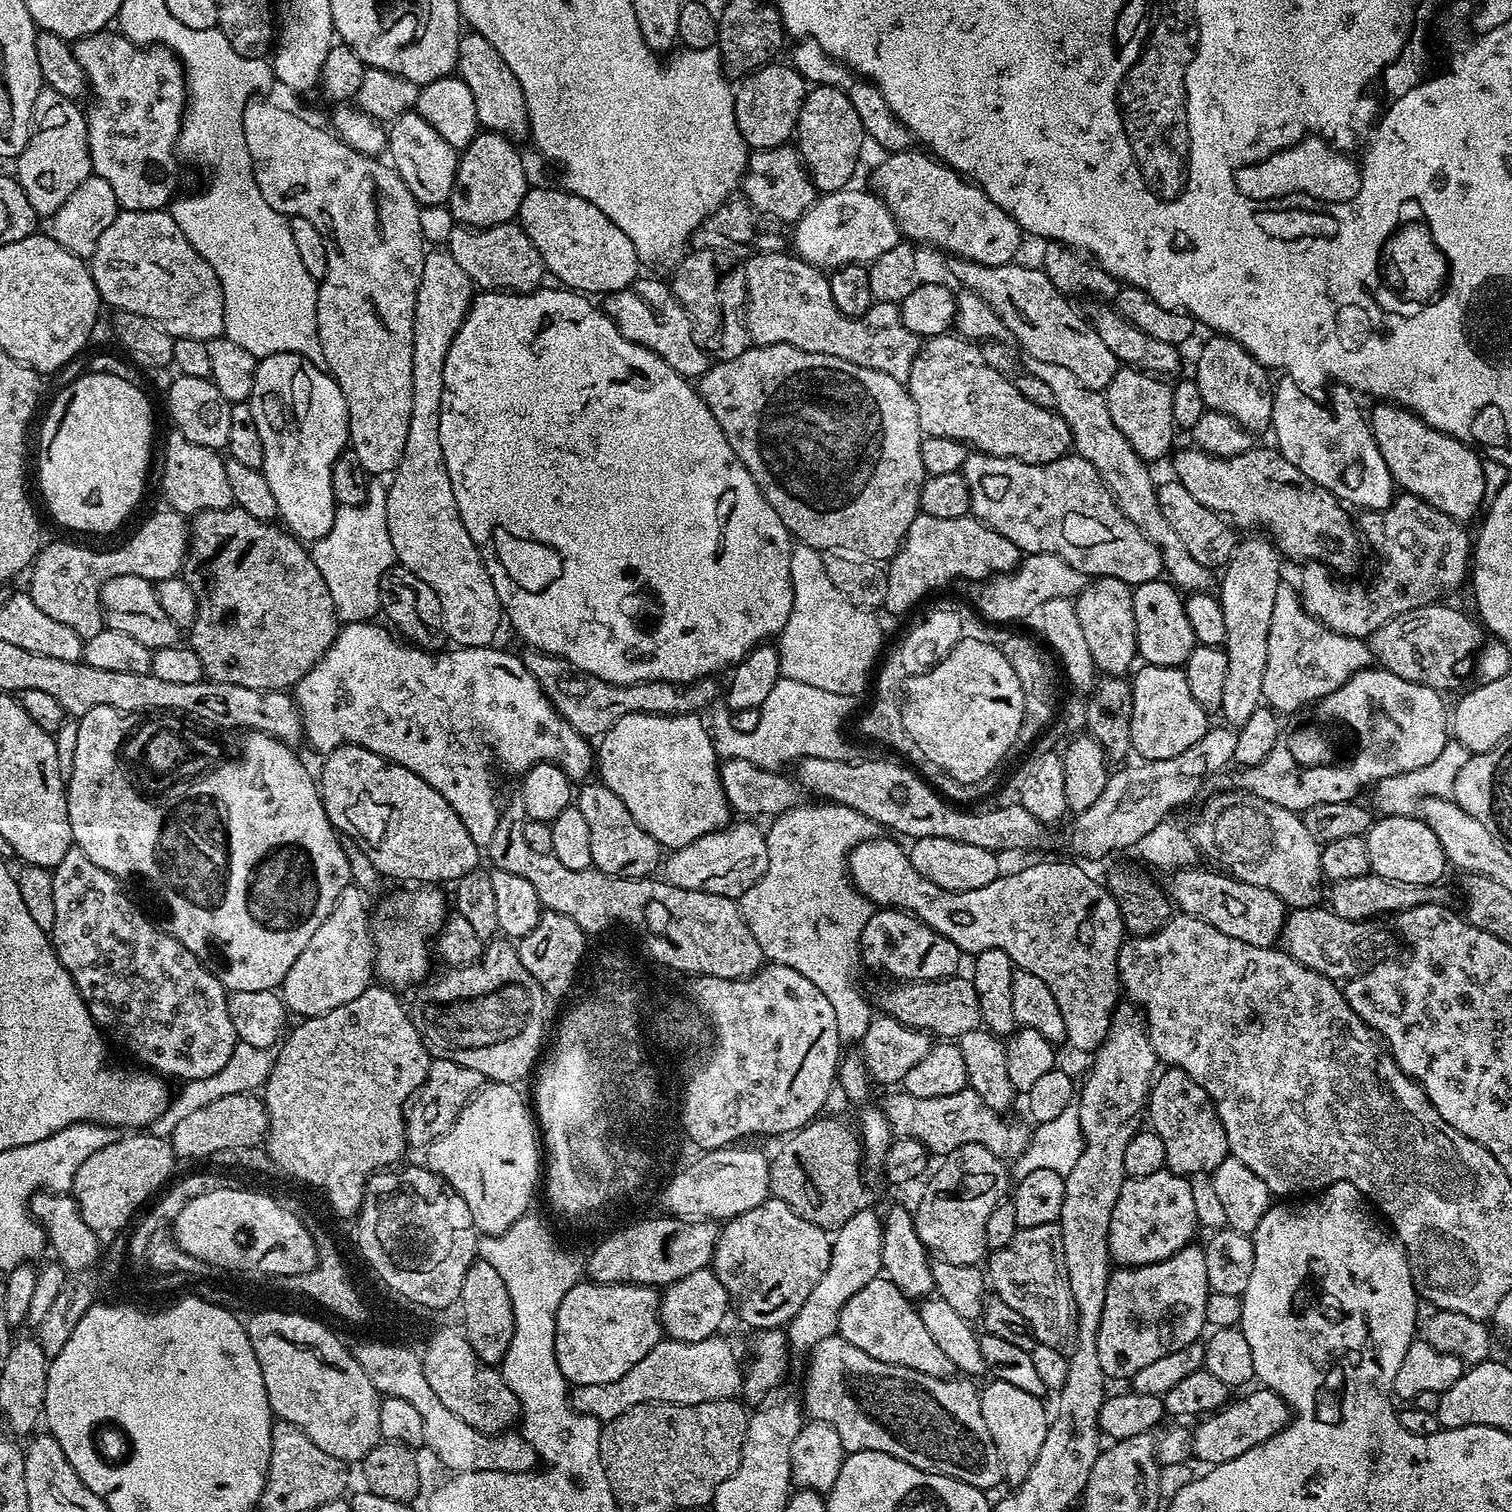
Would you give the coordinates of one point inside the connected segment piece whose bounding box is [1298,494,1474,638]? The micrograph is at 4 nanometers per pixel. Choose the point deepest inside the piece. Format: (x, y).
(1424, 554)

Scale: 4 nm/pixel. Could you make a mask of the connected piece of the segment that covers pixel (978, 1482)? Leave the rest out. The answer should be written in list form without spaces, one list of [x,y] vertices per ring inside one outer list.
[[[838,1334],[818,1342],[818,1346],[812,1348],[810,1359],[808,1373],[804,1376],[803,1411],[811,1419],[832,1424],[834,1430],[838,1430],[838,1438],[842,1438],[845,1453],[878,1450],[923,1472],[942,1474],[985,1490],[1001,1483],[1004,1471],[998,1450],[994,1446],[994,1438],[990,1438],[990,1430],[986,1430],[980,1394],[977,1385],[971,1384],[971,1379],[941,1378],[906,1366],[878,1362],[878,1358],[870,1358],[866,1350],[850,1346],[850,1342]]]

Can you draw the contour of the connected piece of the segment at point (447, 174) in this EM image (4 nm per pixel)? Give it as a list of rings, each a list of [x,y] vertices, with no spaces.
[[[415,110],[391,121],[386,131],[388,133],[387,159],[402,178],[402,182],[406,182],[406,190],[414,194],[416,203],[421,206],[447,205],[450,194],[454,190],[457,149],[452,148],[450,142],[446,142],[446,138],[442,138],[442,134],[438,134],[438,130],[434,130],[434,126],[430,126],[430,122],[426,122],[426,118],[419,116]]]

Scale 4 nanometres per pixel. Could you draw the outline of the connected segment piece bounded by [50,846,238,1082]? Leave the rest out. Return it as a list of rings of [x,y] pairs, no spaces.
[[[71,847],[66,850],[66,858],[62,858],[62,862],[58,862],[56,868],[51,869],[52,881],[54,882],[54,926],[50,933],[52,949],[58,954],[58,958],[62,962],[62,966],[70,974],[70,978],[74,978],[74,986],[78,986],[78,990],[82,994],[82,998],[86,1002],[86,1006],[92,1015],[92,1021],[95,1022],[109,1037],[116,1036],[116,1040],[133,1056],[136,1060],[141,1060],[143,1067],[149,1072],[154,1072],[158,1076],[171,1078],[176,1082],[187,1082],[189,1080],[205,1080],[214,1074],[218,1074],[218,1070],[222,1070],[222,1066],[233,1063],[232,1056],[238,1049],[238,1041],[236,1039],[236,1031],[234,1030],[234,1022],[230,1022],[230,1010],[228,1009],[228,992],[224,983],[221,982],[219,975],[214,971],[211,972],[206,965],[200,961],[201,957],[189,950],[181,940],[176,939],[171,931],[159,928],[130,897],[124,893],[125,885],[117,876],[110,874],[106,870],[102,870],[102,866],[94,866],[94,862],[90,862],[90,858],[86,858],[86,854],[81,848]]]

